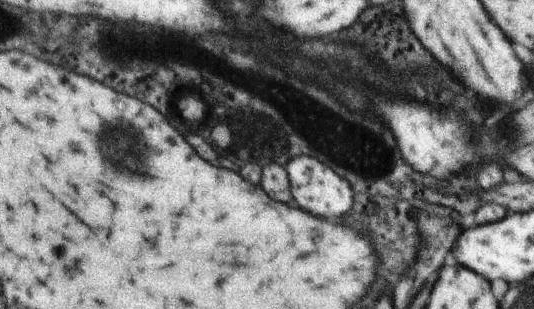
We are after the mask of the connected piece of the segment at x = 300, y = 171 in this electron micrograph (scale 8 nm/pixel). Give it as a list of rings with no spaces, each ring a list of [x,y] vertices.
[[[298,156],[288,162],[286,170],[288,170],[290,190],[292,190],[294,200],[298,202],[300,208],[308,210],[310,214],[335,220],[352,208],[354,192],[352,192],[351,184],[345,178],[340,178],[332,168],[318,162],[316,158]]]

